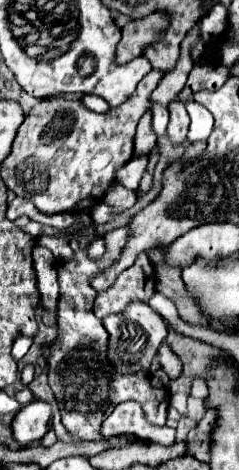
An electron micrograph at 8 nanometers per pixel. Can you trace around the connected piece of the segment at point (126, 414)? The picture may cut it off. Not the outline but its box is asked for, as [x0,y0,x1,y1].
[101,402,175,446]

